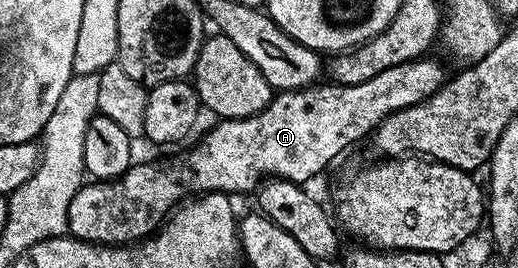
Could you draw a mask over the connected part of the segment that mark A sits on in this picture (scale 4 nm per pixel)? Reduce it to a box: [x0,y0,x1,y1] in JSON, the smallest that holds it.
[67,56,448,246]

